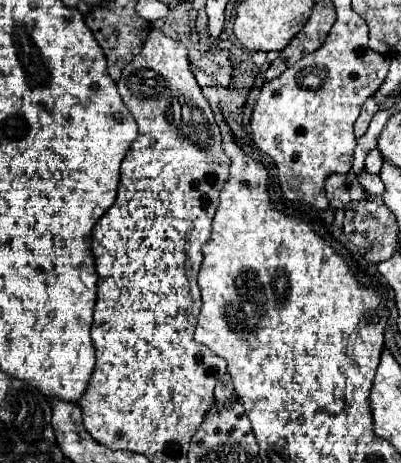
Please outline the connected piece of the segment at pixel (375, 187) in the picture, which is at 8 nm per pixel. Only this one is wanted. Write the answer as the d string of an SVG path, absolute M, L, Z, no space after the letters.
M363 170L357 178L359 178L359 182L361 182L361 186L365 188L367 194L371 194L371 196L383 196L385 188L383 188L383 182L381 182L379 176L373 176L367 170Z

